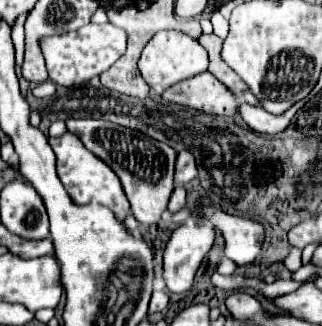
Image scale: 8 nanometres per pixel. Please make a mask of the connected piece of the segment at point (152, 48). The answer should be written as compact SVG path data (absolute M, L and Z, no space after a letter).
M167 30L167 32L157 32L145 46L143 54L141 54L141 74L145 78L145 82L150 88L161 95L165 88L173 86L179 80L197 76L201 72L205 72L209 66L209 58L207 58L207 50L193 38L187 38L187 34L179 34L175 30Z

